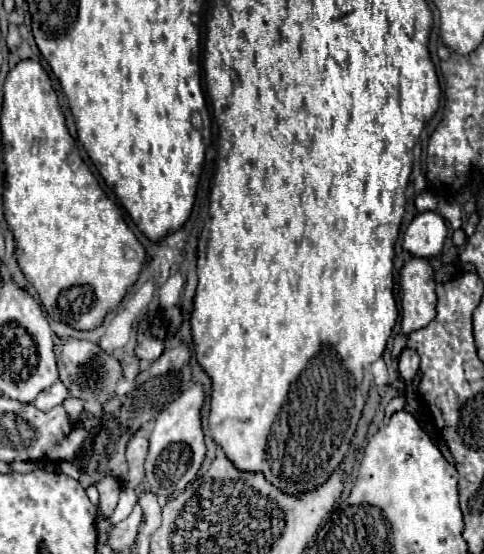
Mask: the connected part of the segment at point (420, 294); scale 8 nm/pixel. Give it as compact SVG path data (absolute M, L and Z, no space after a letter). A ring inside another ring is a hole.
M409 260L401 268L401 334L409 336L435 318L435 282L427 260Z

